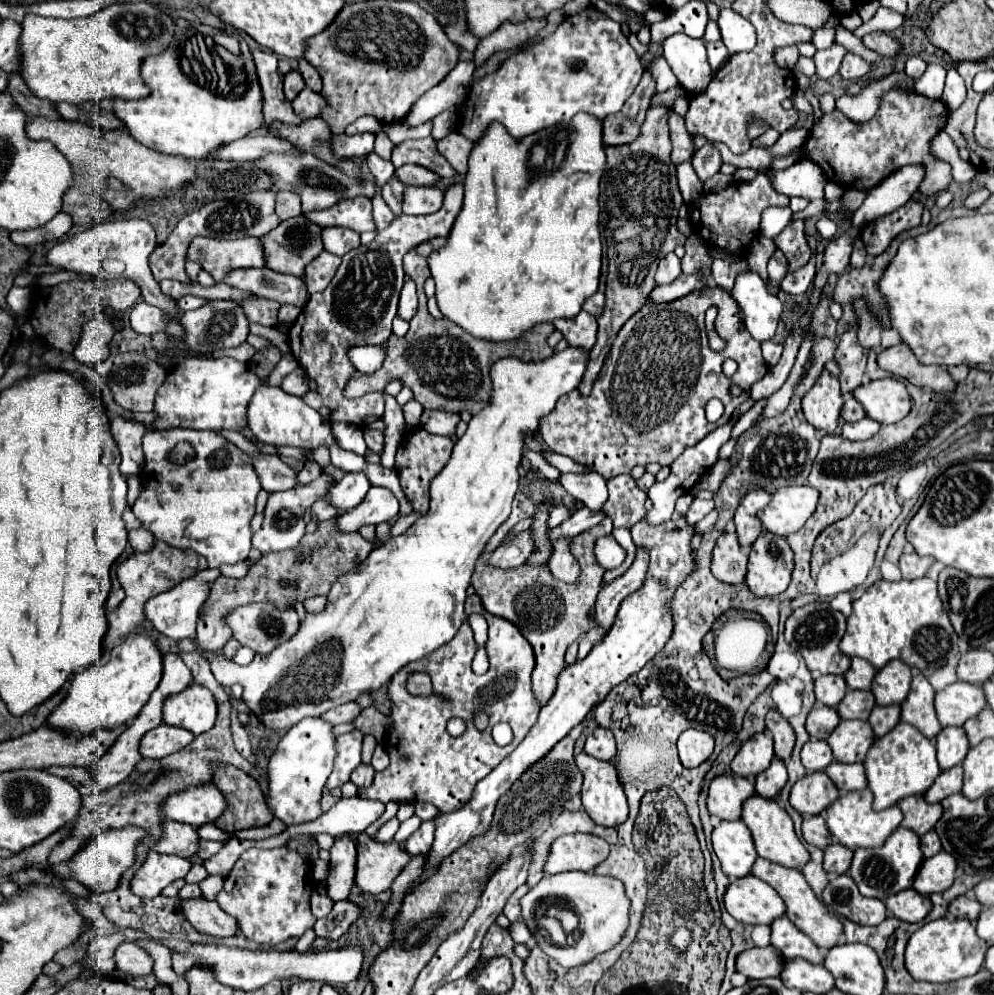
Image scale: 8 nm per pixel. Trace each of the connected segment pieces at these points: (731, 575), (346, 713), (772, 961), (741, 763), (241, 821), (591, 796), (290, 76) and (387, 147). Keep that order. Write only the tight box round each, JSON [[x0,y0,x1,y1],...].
[[712,533,748,583],[322,703,362,725],[736,945,784,979],[732,731,774,777],[212,763,272,831],[576,751,628,827],[284,71,304,101],[374,131,394,159]]

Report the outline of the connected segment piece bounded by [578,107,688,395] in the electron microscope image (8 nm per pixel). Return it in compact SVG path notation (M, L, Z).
M650 107L642 131L630 145L604 147L608 167L600 183L600 233L608 247L608 277L606 277L606 305L598 317L596 345L588 357L588 369L580 383L580 393L590 393L592 381L596 379L620 327L638 311L656 287L654 271L666 253L674 251L676 245L686 243L686 235L676 227L678 207L682 195L678 191L676 167L670 163L670 137L666 127L666 109Z

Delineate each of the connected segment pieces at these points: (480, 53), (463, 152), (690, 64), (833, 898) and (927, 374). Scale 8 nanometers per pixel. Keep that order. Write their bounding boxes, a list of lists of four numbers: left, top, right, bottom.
[[474,19,546,69],[436,131,472,175],[664,18,721,95],[822,875,886,925],[878,343,956,393]]

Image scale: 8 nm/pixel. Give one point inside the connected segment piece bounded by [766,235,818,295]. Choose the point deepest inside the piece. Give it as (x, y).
(798, 281)

